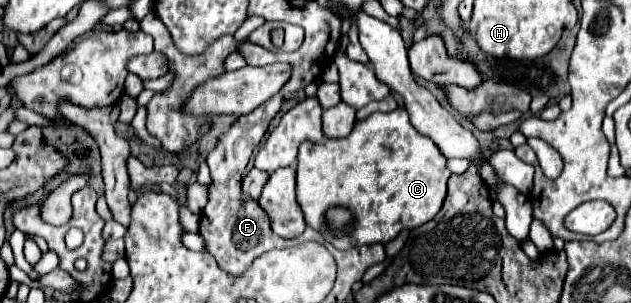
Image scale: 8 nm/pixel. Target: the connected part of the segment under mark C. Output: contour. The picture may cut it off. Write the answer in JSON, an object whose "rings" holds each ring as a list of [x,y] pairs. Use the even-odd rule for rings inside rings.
{"rings":[[[398,107],[390,113],[372,113],[358,121],[348,137],[326,143],[302,143],[298,153],[297,201],[306,225],[320,231],[336,249],[388,243],[404,229],[430,221],[442,207],[450,171],[436,143],[412,129],[408,113]],[[328,209],[348,209],[352,223],[338,229],[328,223]]]}

